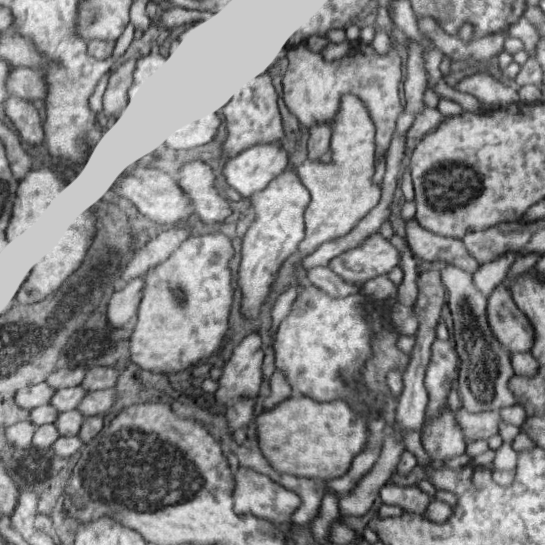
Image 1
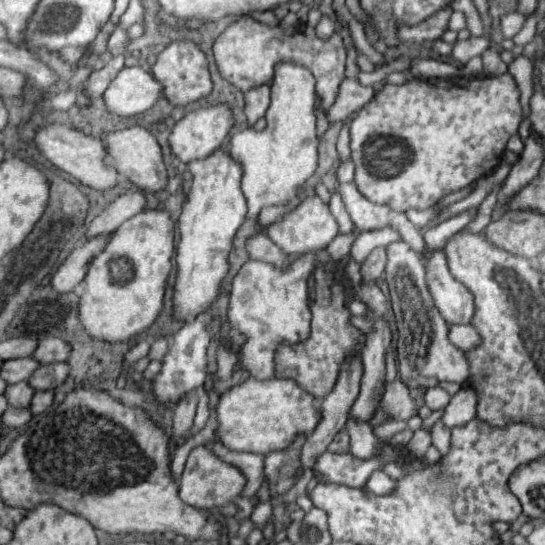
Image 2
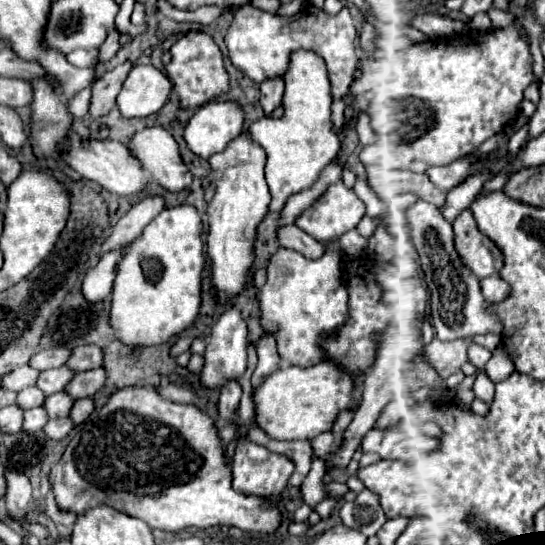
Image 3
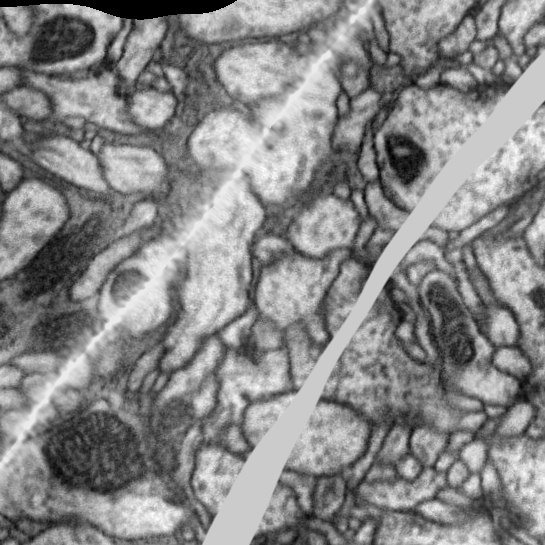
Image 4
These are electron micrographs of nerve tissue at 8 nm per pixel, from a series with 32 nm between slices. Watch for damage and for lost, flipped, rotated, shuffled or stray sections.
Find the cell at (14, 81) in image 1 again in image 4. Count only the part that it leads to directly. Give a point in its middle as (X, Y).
(27, 102)

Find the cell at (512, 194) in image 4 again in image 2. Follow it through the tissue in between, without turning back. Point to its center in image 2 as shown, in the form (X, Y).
(414, 144)

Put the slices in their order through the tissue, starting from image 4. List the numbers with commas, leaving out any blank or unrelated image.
4, 2, 3, 1

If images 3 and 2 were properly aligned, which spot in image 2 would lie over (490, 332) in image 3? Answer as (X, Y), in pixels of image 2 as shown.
(451, 377)

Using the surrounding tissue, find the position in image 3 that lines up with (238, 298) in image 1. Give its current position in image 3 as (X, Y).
(213, 268)

